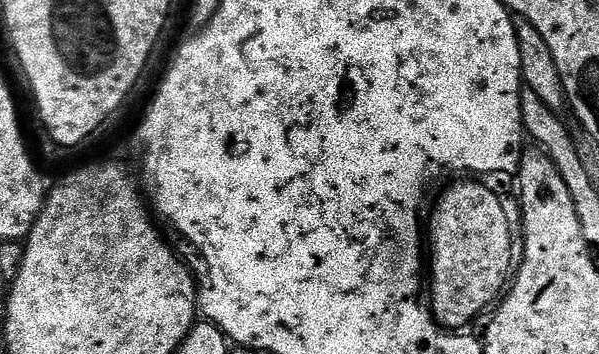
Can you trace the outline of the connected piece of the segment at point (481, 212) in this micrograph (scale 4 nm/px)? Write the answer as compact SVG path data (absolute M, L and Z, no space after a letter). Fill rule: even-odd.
M485 181L453 183L441 195L433 216L427 219L427 243L433 246L433 260L427 263L427 299L433 318L446 329L465 329L484 307L492 308L506 290L515 267L513 227L501 199Z

